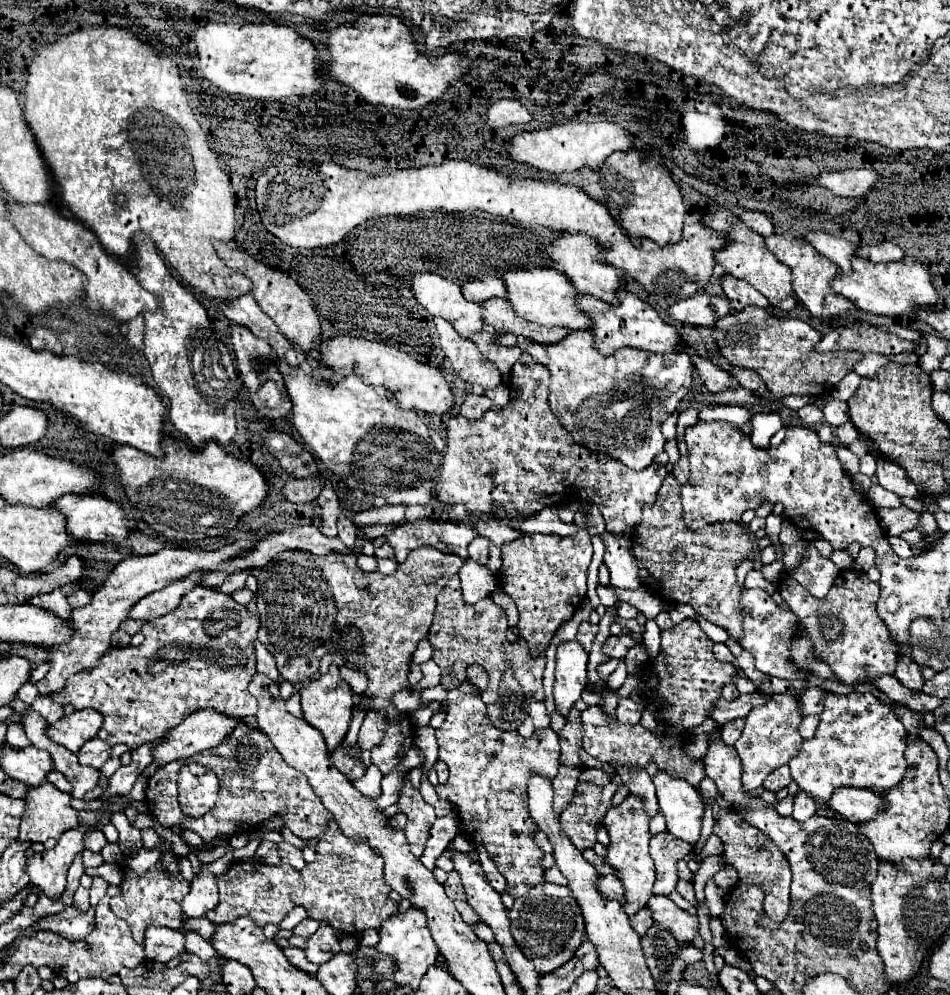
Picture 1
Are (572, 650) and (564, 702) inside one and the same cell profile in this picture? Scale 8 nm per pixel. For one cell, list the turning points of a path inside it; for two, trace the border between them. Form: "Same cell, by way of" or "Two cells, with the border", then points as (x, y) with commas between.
Same cell, by way of (571, 676)

